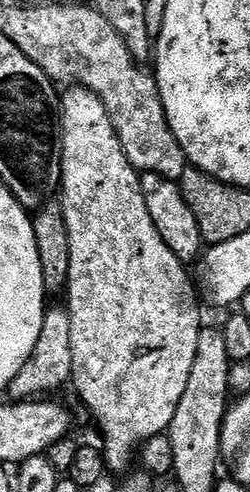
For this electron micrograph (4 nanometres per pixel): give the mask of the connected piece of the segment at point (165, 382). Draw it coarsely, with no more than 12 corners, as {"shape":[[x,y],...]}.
{"shape":[[94,92],[60,96],[72,387],[111,473],[204,327]]}

